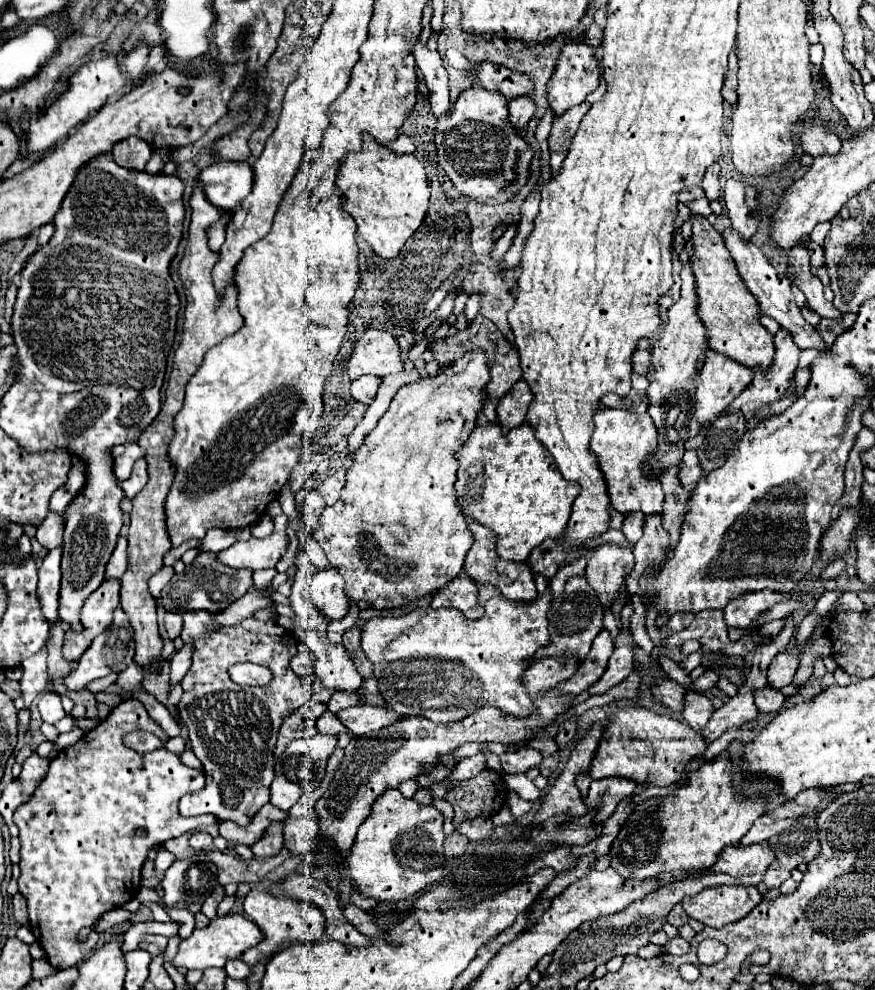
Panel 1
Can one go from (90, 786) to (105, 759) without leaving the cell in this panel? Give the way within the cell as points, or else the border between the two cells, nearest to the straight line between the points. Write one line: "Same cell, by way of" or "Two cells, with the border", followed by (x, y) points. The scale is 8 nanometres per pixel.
Same cell, by way of (97, 774)

